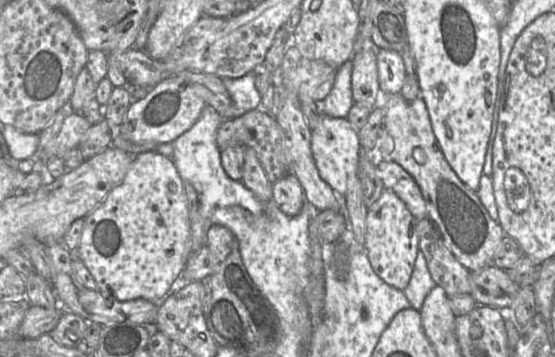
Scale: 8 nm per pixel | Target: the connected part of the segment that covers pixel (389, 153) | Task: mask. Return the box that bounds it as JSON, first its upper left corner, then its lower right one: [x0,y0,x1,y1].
[373,94,506,272]

